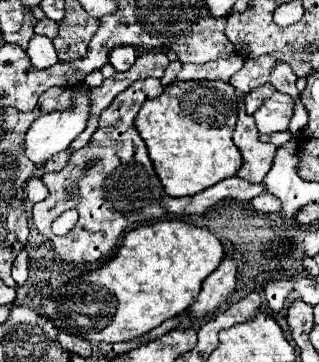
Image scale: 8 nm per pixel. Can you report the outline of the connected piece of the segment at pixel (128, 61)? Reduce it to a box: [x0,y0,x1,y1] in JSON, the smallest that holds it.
[110,46,136,72]

